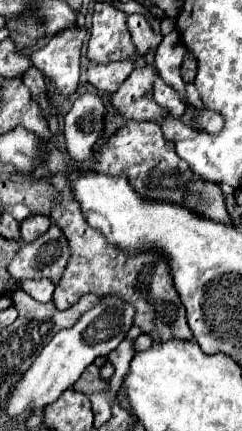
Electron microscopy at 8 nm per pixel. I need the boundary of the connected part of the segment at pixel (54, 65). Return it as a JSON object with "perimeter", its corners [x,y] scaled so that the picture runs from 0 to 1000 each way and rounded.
{"perimeter":[[[293,60],[236,74],[169,116],[136,121],[136,153],[161,158],[236,204],[244,223],[302,223],[335,176],[335,107],[351,65]]]}

